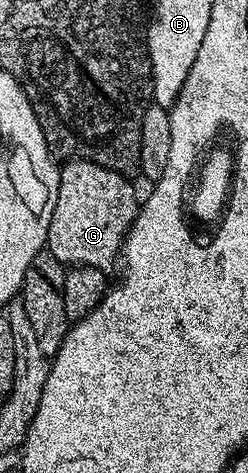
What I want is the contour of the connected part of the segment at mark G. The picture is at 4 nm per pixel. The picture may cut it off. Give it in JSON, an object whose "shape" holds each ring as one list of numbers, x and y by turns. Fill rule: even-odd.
{"shape":[[73,158,62,163,59,169,61,181,59,182,58,201,55,202,54,214,51,215,47,251,59,263,66,266,87,264,102,270,108,269,108,264,116,256,118,259,125,236,129,233,129,227,133,225,133,219,137,216,139,195,137,196,136,190,133,189,128,175,112,172,111,169,99,166,90,160]]}

